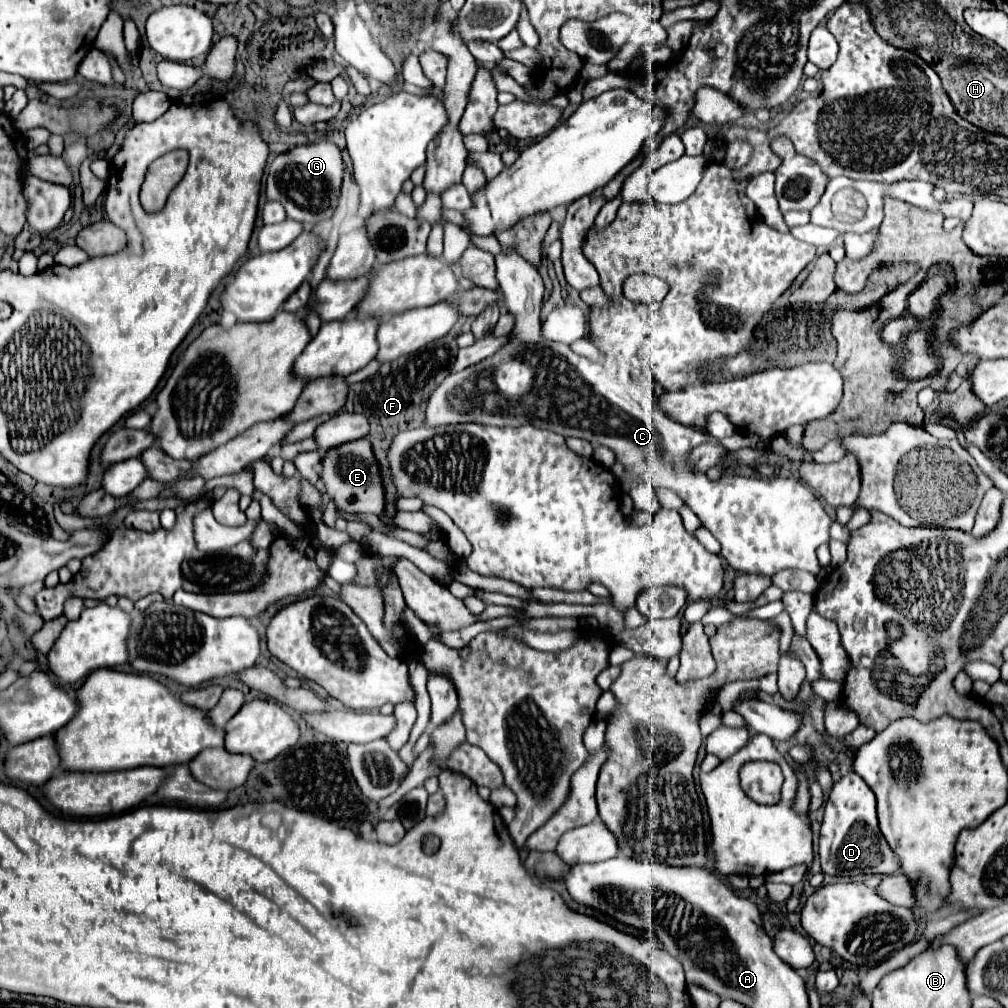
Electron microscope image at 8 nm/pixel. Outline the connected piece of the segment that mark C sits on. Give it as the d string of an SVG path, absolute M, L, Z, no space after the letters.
M499 253L495 257L497 263L497 281L499 289L503 293L503 307L509 315L515 319L515 327L509 333L507 345L503 345L495 355L469 365L467 369L449 375L447 381L443 381L429 397L427 411L425 411L425 425L439 427L439 425L451 425L451 423L479 423L479 425L495 425L495 427L521 427L521 425L533 425L537 429L551 429L563 437L579 437L589 441L591 445L605 445L627 465L629 471L633 471L641 481L653 485L653 487L667 487L675 491L687 507L701 519L703 527L707 527L713 537L721 543L721 555L733 569L741 569L745 573L763 573L763 575L775 575L783 569L803 569L813 573L815 577L821 571L821 565L817 561L817 547L823 543L829 543L831 539L837 539L841 543L847 543L851 539L851 529L845 525L833 523L833 519L825 513L819 499L797 479L793 477L743 477L743 475L723 475L719 481L707 479L703 473L695 473L693 469L687 469L687 453L693 447L715 441L729 451L737 451L746 447L765 448L772 439L763 438L754 433L737 432L732 437L718 440L709 433L687 429L683 425L673 423L665 413L661 413L655 407L643 409L639 403L629 399L629 389L621 385L617 379L609 377L607 371L577 353L573 353L565 343L547 341L541 335L541 303L543 303L543 279L539 271L523 261L519 253Z

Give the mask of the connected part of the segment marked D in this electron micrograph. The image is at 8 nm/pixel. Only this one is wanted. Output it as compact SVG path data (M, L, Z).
M855 771L843 775L831 789L829 801L825 805L825 817L821 823L819 857L825 875L859 877L869 873L891 875L899 871L899 861L891 853L885 837L877 827L875 795Z

